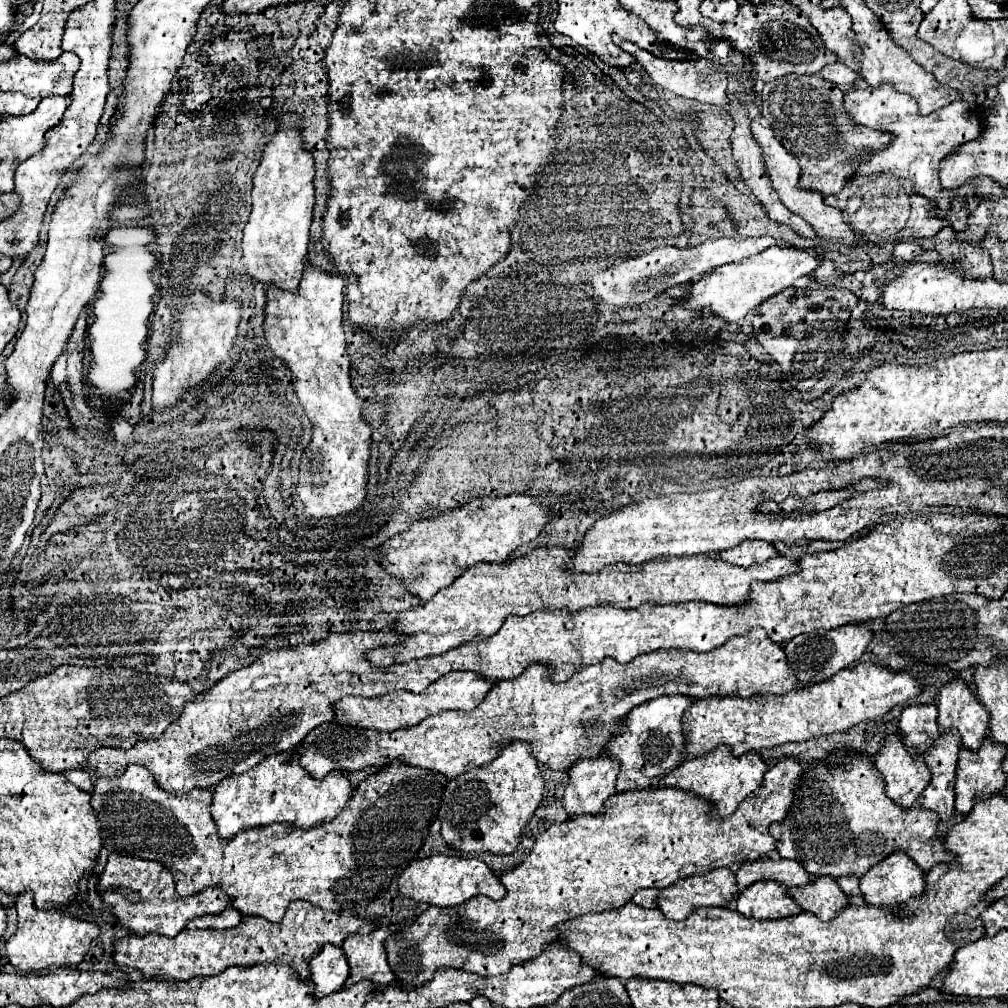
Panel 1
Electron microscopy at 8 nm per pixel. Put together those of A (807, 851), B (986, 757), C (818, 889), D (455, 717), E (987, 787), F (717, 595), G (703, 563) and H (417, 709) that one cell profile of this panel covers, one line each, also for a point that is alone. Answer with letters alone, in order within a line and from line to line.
A
B E
C
D
F G
H

